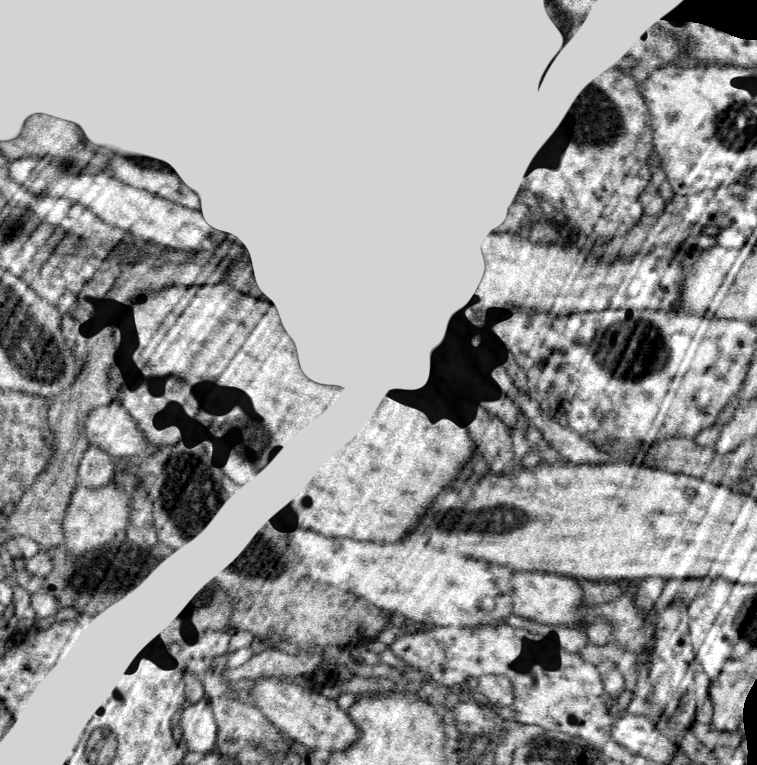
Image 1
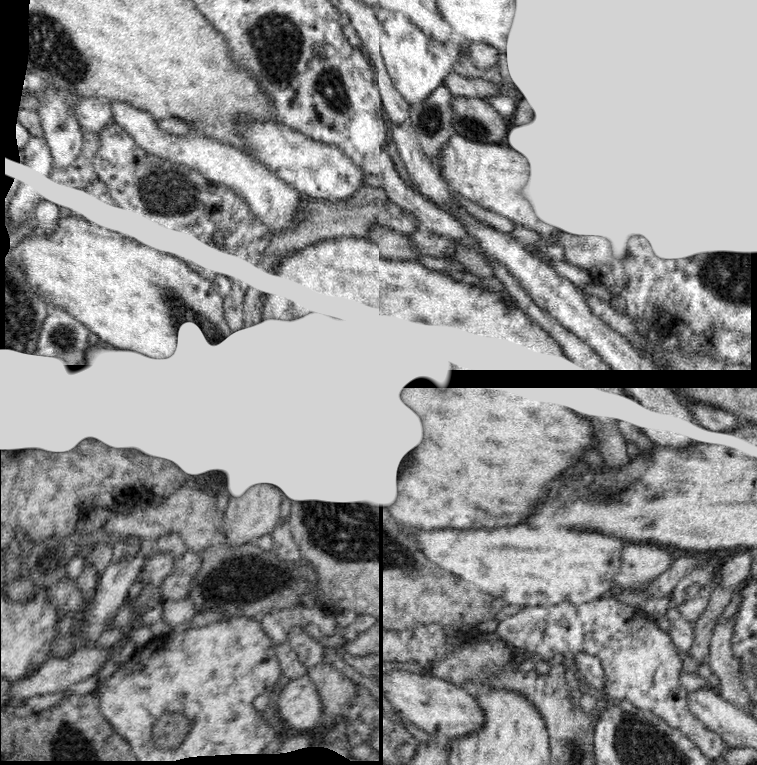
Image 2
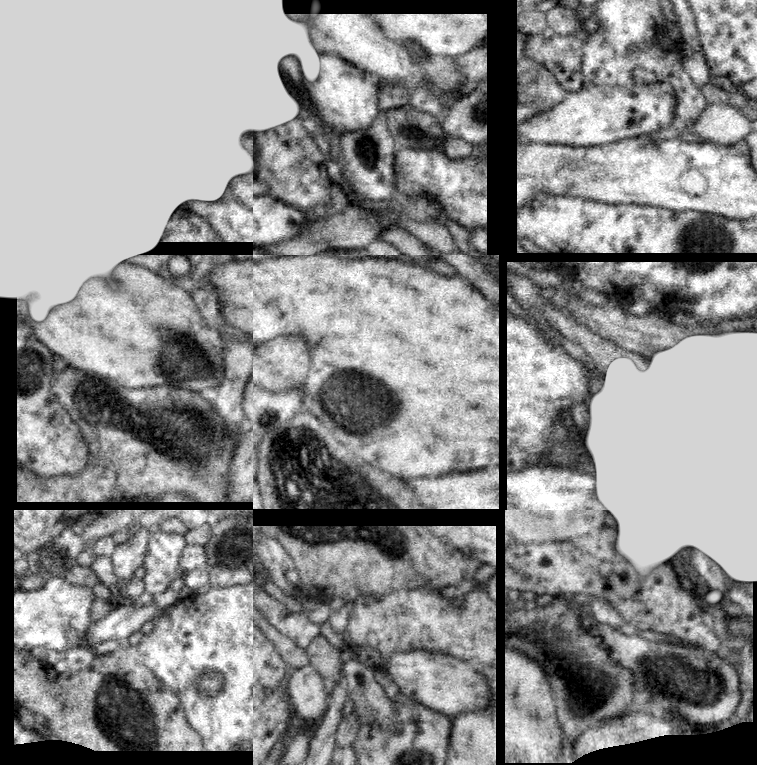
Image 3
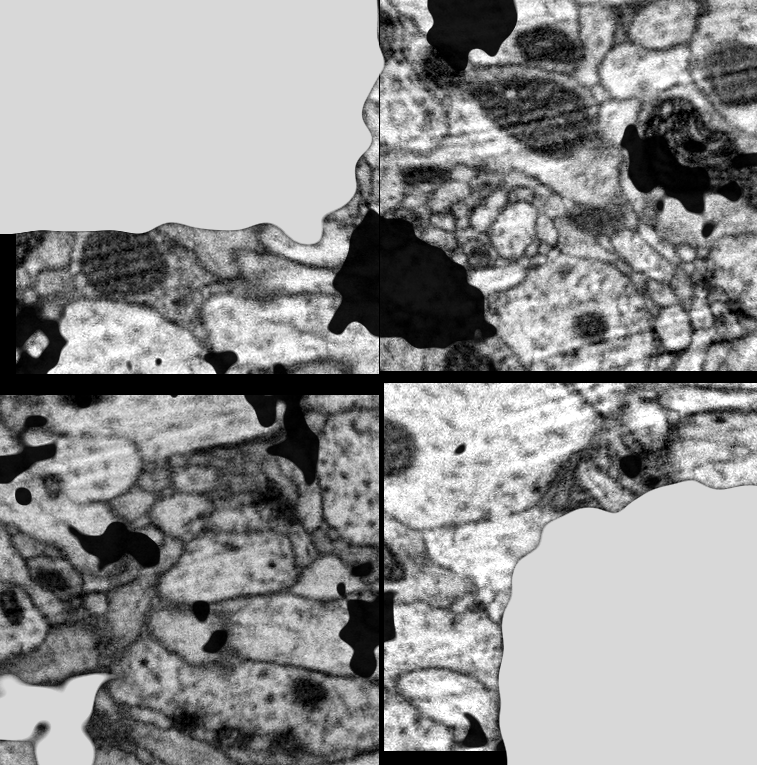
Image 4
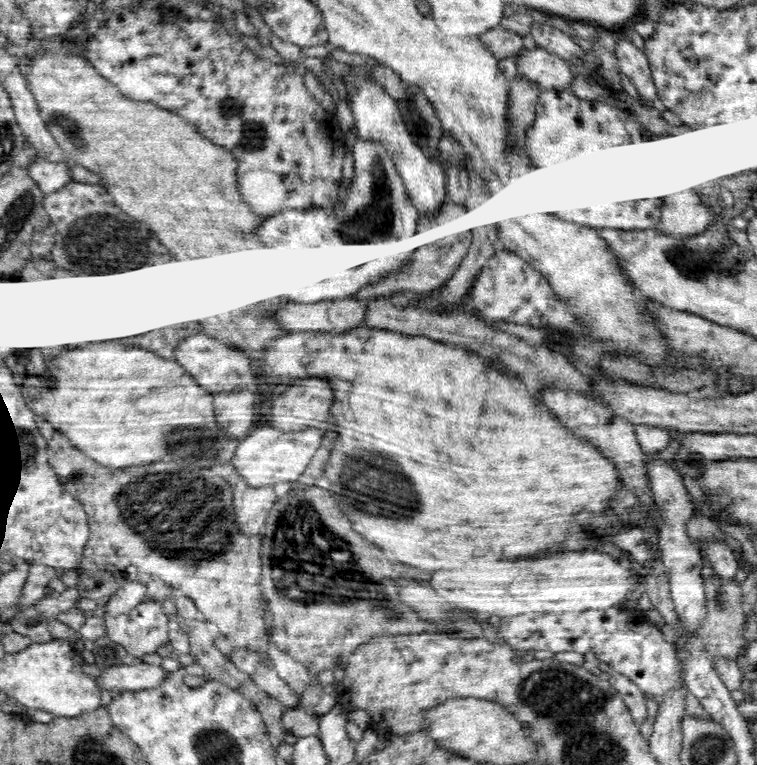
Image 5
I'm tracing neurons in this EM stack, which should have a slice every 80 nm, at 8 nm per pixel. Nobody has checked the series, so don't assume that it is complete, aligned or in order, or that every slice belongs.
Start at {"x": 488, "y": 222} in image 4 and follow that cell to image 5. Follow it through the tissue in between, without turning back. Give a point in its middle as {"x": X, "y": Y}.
{"x": 126, "y": 599}

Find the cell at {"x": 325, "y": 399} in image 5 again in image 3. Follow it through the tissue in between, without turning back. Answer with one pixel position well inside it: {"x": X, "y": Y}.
{"x": 280, "y": 365}

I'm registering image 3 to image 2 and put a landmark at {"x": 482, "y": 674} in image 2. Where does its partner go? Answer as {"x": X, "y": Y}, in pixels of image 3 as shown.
{"x": 468, "y": 642}

